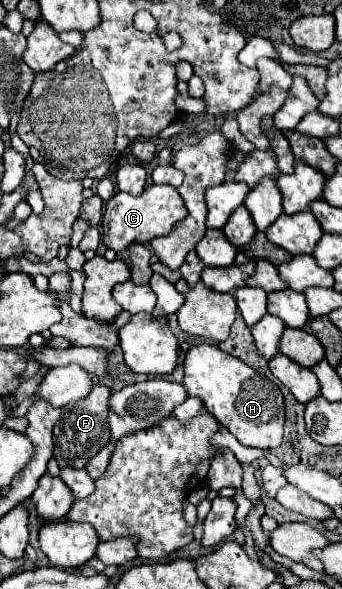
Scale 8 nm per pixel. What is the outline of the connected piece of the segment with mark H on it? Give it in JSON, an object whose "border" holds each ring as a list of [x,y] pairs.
{"border":[[[211,344],[193,346],[185,356],[183,386],[189,396],[203,400],[205,408],[225,426],[243,446],[271,450],[283,440],[283,394],[275,382],[241,362],[239,358]]]}

